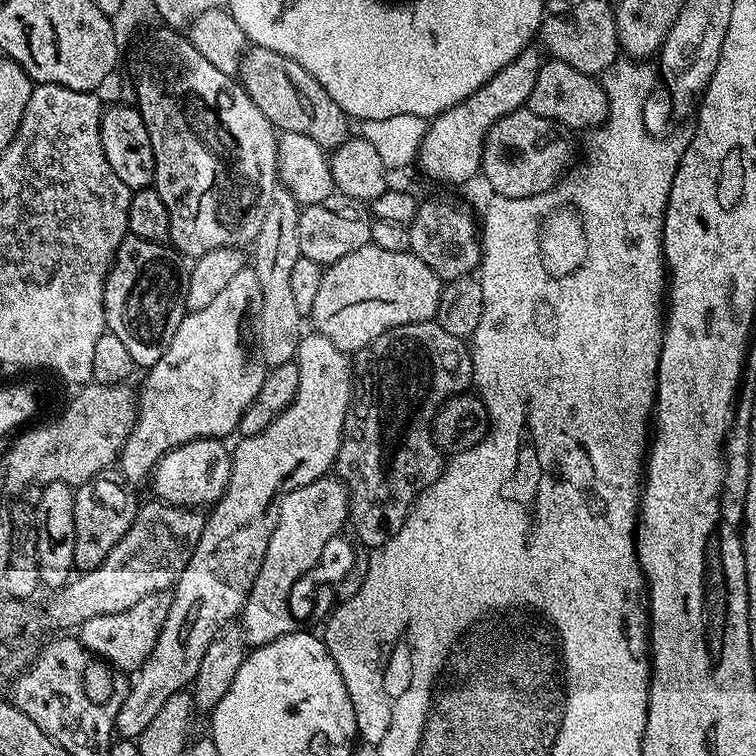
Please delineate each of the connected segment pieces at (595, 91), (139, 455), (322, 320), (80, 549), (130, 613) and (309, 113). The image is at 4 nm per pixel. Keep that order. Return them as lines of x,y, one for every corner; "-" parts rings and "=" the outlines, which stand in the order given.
545,59
538,70
538,79
534,82
534,90
530,90
530,98
526,107
538,118
546,118
561,129
591,129
604,123
608,115
608,96
604,93
599,79
574,70
561,60
=
246,266
238,274
234,274
234,279
222,289
222,291
214,297
214,302
210,302
210,306
204,307
197,312
188,312
182,318
182,322
178,326
178,330
174,334
174,338
170,342
170,346
166,350
166,354
162,354
162,358
158,358
158,362
147,369
144,385
138,388
138,403
136,405
136,415
132,421
132,433
128,435
128,440
122,446
118,457
118,472
125,481
132,480
147,481
152,475
152,470
156,463
166,455
170,450
174,450
178,446
182,446
191,440
210,440
213,438
228,438
231,432
235,433
240,427
240,419
246,410
246,406
250,406
250,402
254,402
254,394
258,394
258,390
262,386
265,378
263,371
259,372
256,368
248,365
248,356
244,353
244,340
240,337
240,331
244,328
244,315
248,312
248,299
259,297
258,278
256,277
255,267
=
370,242
324,268
310,319
316,327
313,329
330,338
338,350
355,354
391,328
436,320
441,289
440,276
412,251
382,250
382,246
=
101,474
75,489
74,498
74,565
77,569
97,568
130,530
138,511
138,499
119,475
=
155,592
142,602
134,602
126,610
112,614
98,614
98,618
90,618
78,630
80,643
92,653
107,662
113,669
132,668
139,670
146,662
150,650
154,650
154,642
158,642
158,634
166,622
166,614
172,605
168,592
=
251,45
240,61
238,80
247,90
247,96
277,131
304,134
325,150
335,150
348,138
349,121
344,111
330,98
321,83
293,59

